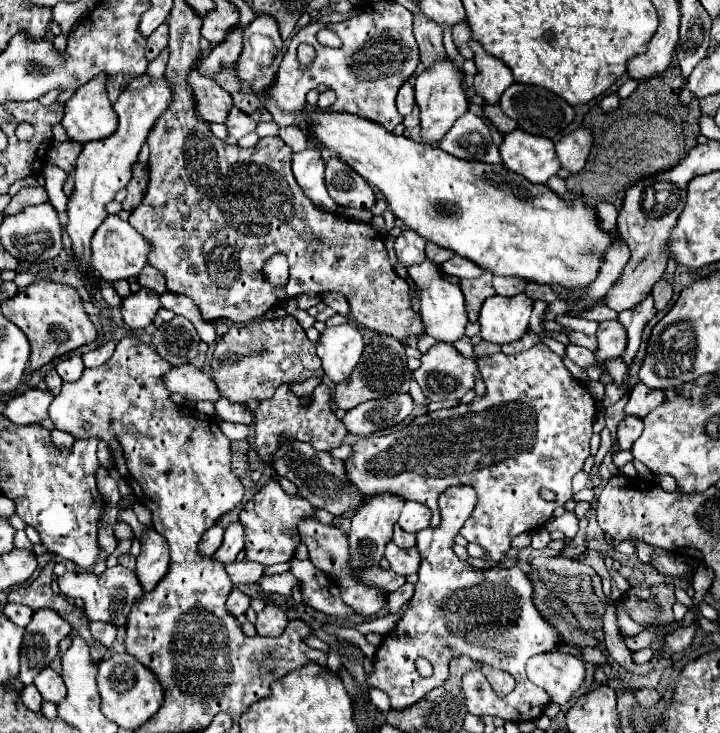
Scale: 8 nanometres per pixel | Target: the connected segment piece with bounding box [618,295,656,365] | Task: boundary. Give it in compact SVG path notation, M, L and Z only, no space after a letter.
M648 295L640 305L632 307L632 309L628 309L628 311L622 311L622 313L618 315L620 323L626 327L626 333L628 333L628 347L626 347L624 355L622 355L622 359L624 359L628 365L632 363L632 359L634 359L638 347L640 347L640 335L642 335L644 325L646 325L654 315L656 315L656 311L654 311L654 299L652 299L652 295Z

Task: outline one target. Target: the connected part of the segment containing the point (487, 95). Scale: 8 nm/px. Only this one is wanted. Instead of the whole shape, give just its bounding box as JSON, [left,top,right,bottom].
[470,39,514,105]

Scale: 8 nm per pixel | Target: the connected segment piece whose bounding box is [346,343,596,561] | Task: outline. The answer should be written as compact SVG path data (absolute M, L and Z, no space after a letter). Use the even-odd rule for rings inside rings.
M538 343L512 357L502 357L500 353L482 357L476 361L476 365L486 383L484 397L474 397L470 403L420 415L404 429L390 435L362 437L352 447L356 461L352 455L346 465L348 479L352 479L352 483L360 489L362 501L376 493L402 495L404 499L418 501L432 509L432 527L442 523L438 497L452 485L470 485L476 491L478 501L472 515L460 529L460 535L468 543L476 543L486 551L482 555L484 561L500 561L508 553L510 541L516 535L546 525L552 511L572 497L572 477L582 469L586 457L590 455L596 401L586 385L576 381L564 367L562 359L544 343ZM542 489L556 493L554 505L540 497Z

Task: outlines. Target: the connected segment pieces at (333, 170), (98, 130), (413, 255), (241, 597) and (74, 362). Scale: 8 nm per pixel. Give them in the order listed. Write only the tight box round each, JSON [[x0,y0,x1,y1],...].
[[326,157,376,209],[62,75,116,145],[394,229,426,267],[226,587,250,617],[56,355,84,381]]

